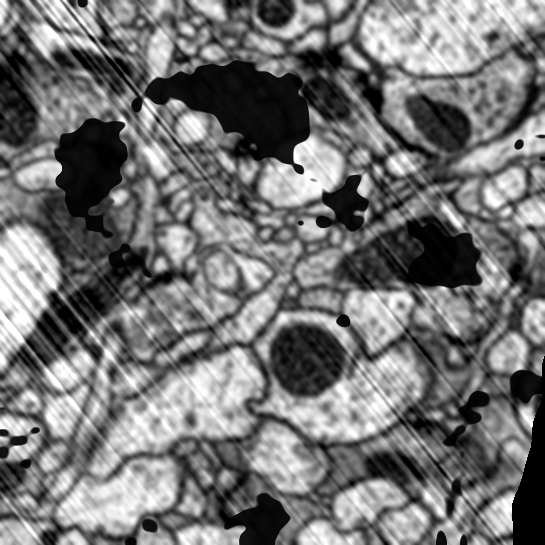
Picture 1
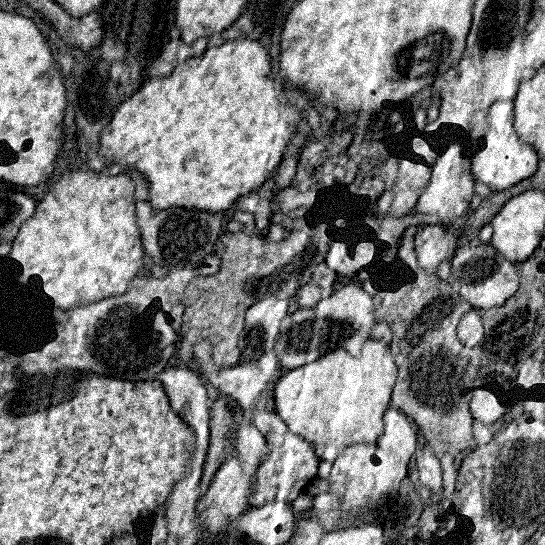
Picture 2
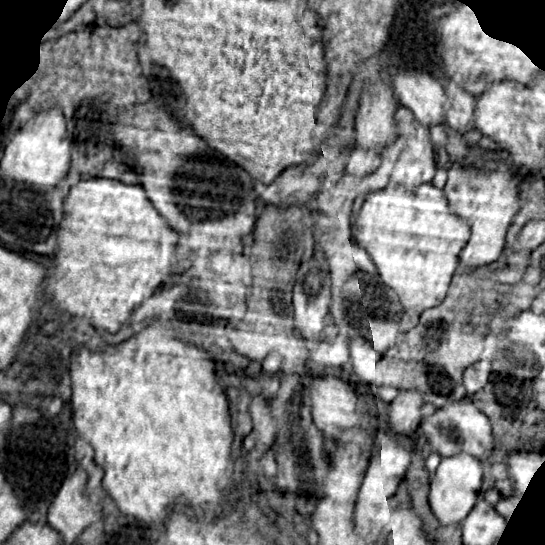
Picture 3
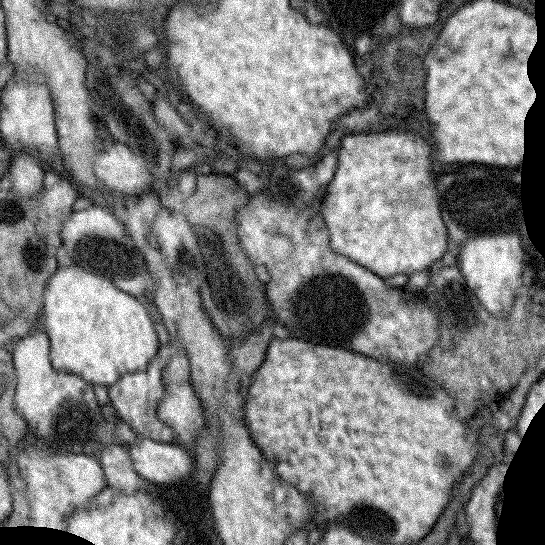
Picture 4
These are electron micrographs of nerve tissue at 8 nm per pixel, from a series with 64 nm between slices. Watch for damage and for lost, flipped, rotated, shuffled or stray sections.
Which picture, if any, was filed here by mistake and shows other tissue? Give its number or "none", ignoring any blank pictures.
1

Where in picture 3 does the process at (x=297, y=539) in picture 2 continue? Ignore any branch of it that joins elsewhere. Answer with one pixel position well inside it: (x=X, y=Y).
(x=459, y=115)

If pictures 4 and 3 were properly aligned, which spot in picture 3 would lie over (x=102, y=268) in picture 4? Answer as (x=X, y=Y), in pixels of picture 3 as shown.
(x=382, y=290)

